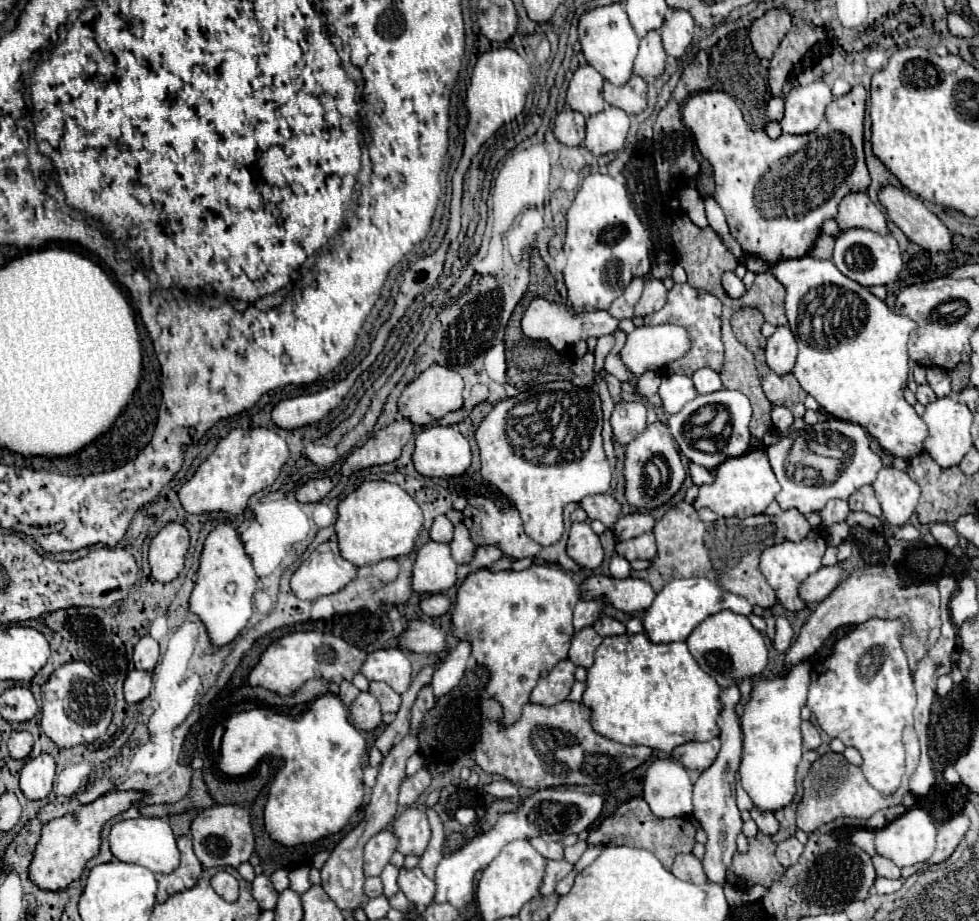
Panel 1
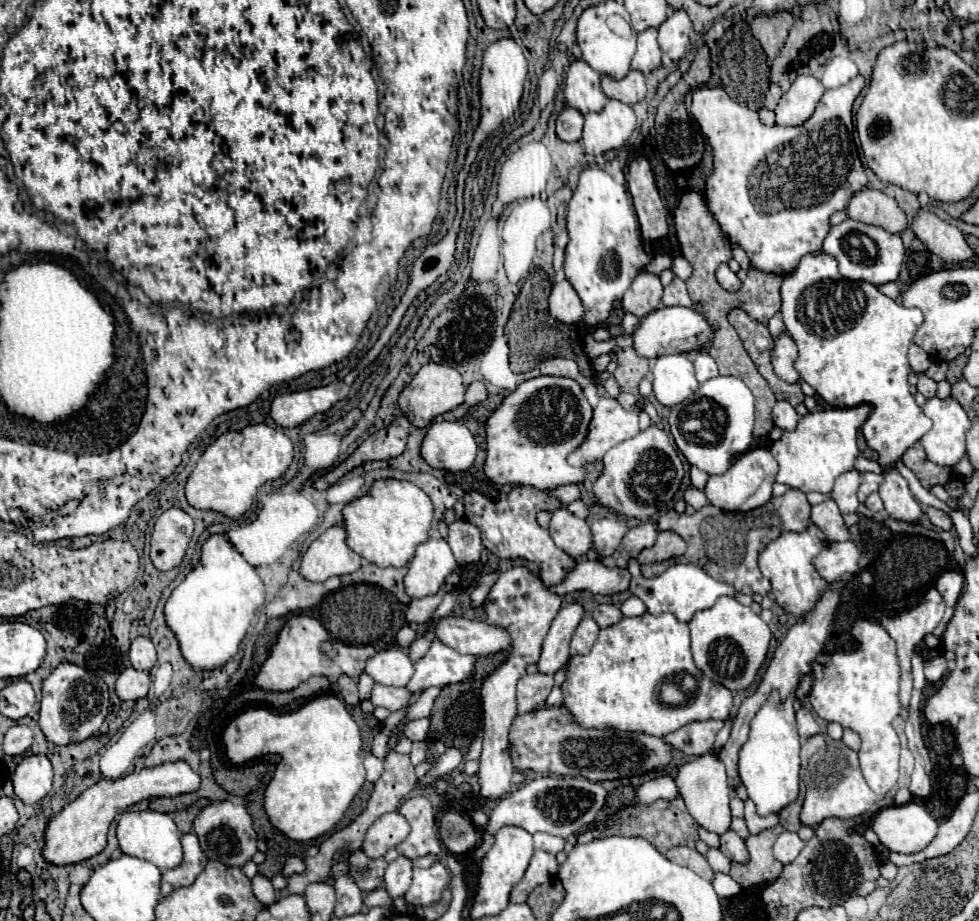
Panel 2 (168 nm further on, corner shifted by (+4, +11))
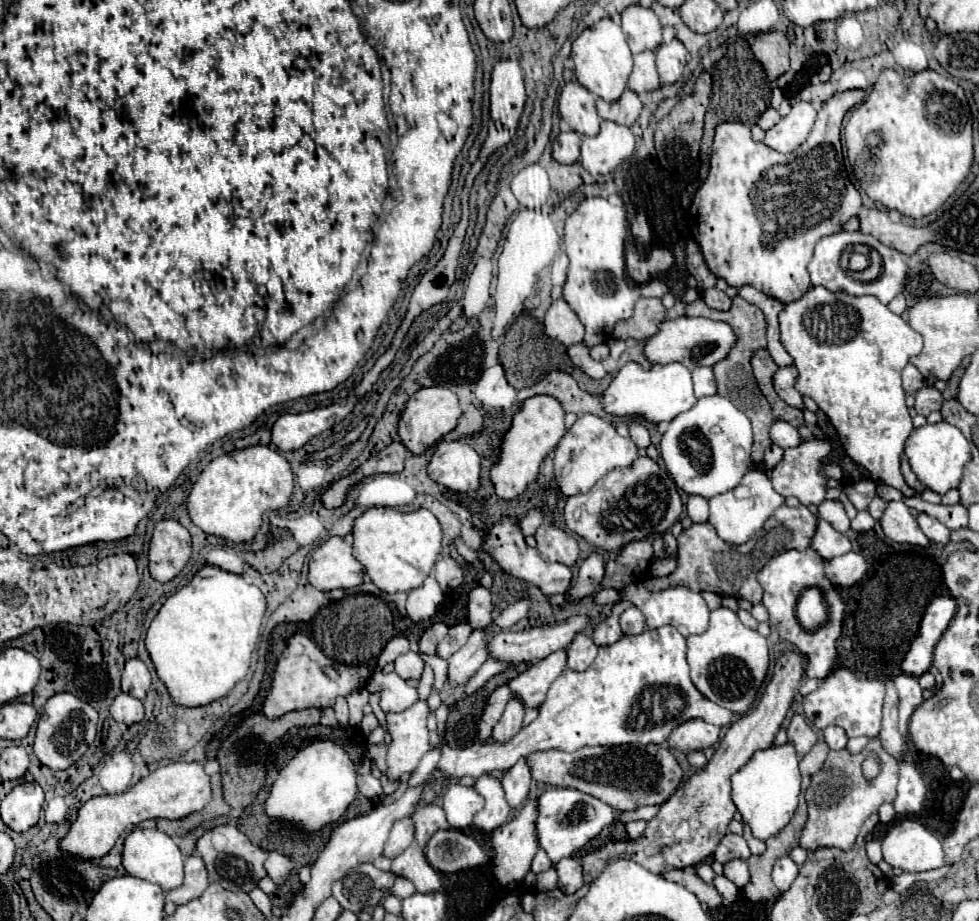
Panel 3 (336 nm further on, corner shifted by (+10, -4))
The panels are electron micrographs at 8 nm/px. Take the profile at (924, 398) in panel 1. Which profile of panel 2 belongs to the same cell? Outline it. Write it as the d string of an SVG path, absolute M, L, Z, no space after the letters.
M919 375L919 383L917 383L917 389L919 393L923 393L927 399L929 397L935 397L935 391L937 391L937 383L933 379L929 379L927 375Z

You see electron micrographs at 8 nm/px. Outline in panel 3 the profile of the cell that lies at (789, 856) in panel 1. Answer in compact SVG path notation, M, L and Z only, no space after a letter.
M781 856L781 858L775 860L771 876L773 876L775 886L777 886L781 892L785 892L785 890L791 886L791 882L795 880L797 872L799 872L799 866L797 866L789 856Z

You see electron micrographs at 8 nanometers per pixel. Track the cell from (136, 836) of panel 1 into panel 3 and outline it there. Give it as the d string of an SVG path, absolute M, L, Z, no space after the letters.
M133 828L133 832L129 832L123 842L123 868L127 870L127 874L149 880L149 882L161 886L163 892L173 890L183 882L183 860L185 860L185 856L181 854L181 850L173 842L173 838L157 828L155 830Z

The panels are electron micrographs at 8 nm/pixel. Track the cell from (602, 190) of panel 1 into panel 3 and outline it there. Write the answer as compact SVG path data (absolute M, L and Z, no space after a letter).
M591 196L583 198L575 212L565 222L565 252L569 256L569 270L563 298L577 312L585 324L585 342L589 346L603 344L617 320L633 314L633 304L639 296L661 298L669 288L661 280L649 280L641 286L629 286L625 274L625 236L627 236L627 214L623 206L613 206L605 198Z

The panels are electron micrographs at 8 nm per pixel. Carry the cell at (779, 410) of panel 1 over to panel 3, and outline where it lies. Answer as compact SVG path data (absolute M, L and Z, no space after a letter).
M781 420L773 422L773 426L769 430L769 436L771 436L773 444L777 444L781 448L793 448L801 442L801 436L799 436L797 428L787 424L787 422L781 422Z

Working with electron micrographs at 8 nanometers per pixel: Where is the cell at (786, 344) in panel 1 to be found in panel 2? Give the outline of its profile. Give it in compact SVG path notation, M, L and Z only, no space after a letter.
M783 333L779 339L775 339L775 349L773 349L771 361L773 361L775 373L787 383L799 383L801 381L799 373L793 367L795 359L797 359L797 345L787 333Z

